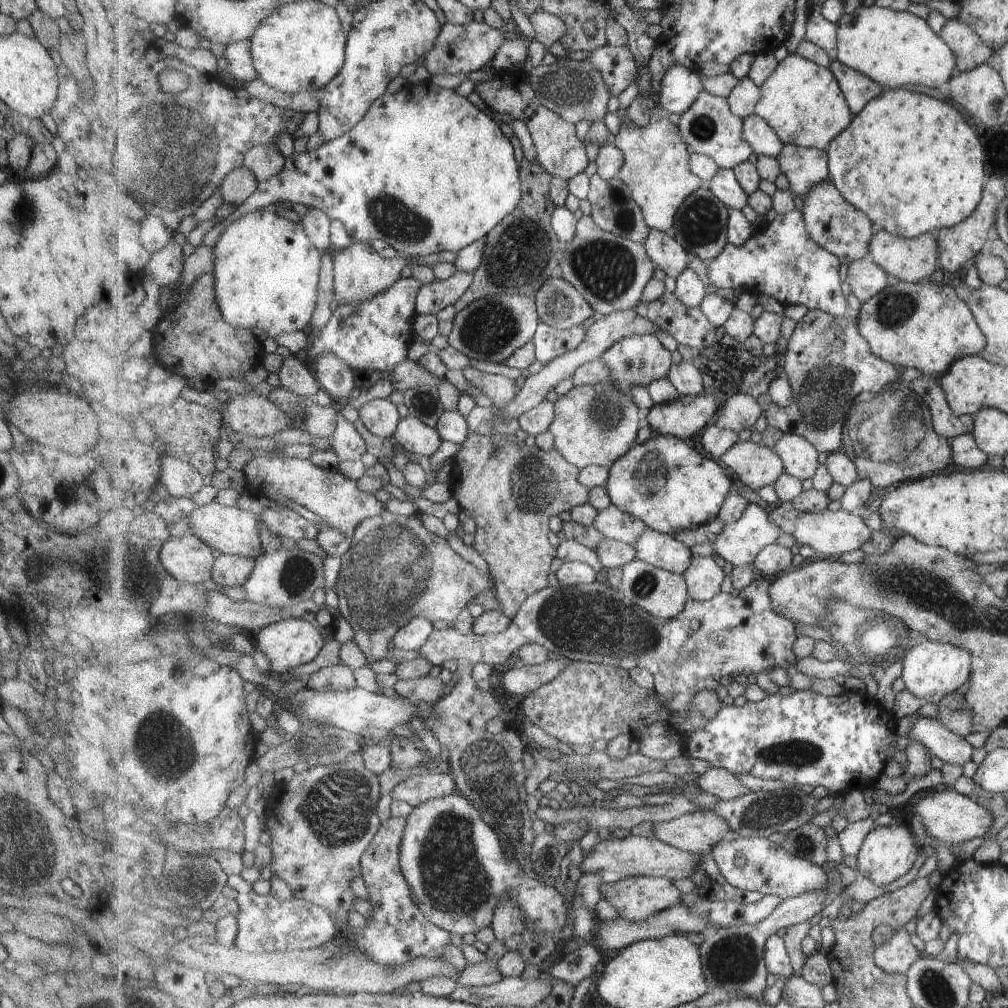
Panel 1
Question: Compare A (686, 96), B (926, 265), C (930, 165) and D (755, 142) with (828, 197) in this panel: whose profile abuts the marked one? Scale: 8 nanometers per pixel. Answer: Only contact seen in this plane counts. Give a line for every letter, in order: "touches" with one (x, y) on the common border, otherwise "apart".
A: apart
B: touches (870, 241)
C: touches (852, 203)
D: apart

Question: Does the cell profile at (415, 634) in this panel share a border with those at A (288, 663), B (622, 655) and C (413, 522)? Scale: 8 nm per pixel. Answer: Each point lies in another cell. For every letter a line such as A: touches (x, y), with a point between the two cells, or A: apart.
A: apart
B: touches (428, 639)
C: touches (414, 618)

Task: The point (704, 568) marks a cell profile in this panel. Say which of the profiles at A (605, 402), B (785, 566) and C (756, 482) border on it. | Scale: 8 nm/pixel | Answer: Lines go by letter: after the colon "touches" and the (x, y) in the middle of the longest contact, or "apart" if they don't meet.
A: apart
B: apart
C: apart

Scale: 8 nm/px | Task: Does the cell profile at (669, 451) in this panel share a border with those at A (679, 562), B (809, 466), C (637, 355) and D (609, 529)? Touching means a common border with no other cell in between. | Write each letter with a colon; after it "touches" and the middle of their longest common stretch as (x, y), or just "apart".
A: touches (660, 531)
B: apart
C: apart
D: touches (631, 515)

